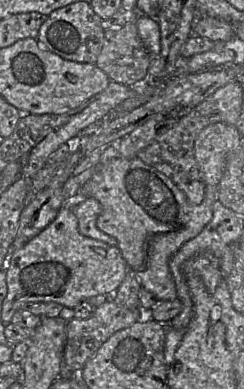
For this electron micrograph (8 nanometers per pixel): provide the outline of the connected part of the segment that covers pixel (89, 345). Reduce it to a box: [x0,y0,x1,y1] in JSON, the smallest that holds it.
[63,301,144,371]

